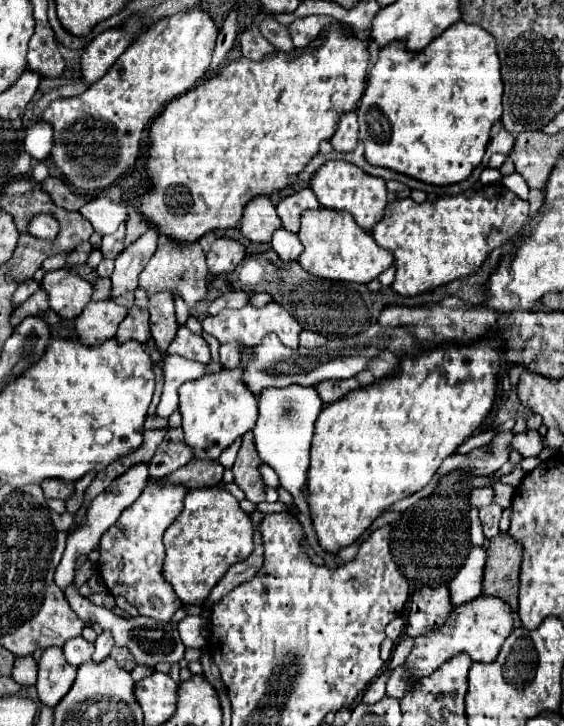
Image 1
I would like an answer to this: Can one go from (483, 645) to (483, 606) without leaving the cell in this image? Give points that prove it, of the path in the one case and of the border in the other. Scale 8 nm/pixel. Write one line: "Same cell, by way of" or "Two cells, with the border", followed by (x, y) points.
Same cell, by way of (482, 626)

